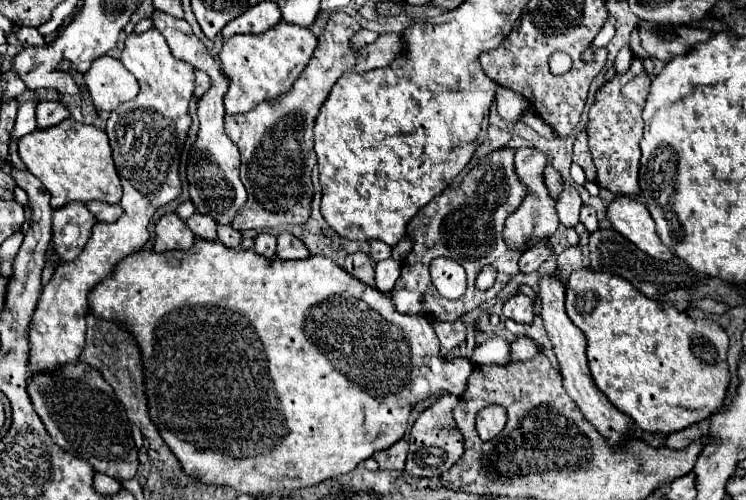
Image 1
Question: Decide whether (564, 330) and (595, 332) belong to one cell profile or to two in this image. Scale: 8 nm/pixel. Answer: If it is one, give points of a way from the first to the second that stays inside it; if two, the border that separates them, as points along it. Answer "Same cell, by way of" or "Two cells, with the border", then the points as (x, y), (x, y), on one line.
Two cells, with the border (565, 284), (566, 313), (572, 320), (572, 323), (580, 331), (584, 332), (587, 341), (587, 362), (594, 378), (594, 383), (598, 387)

